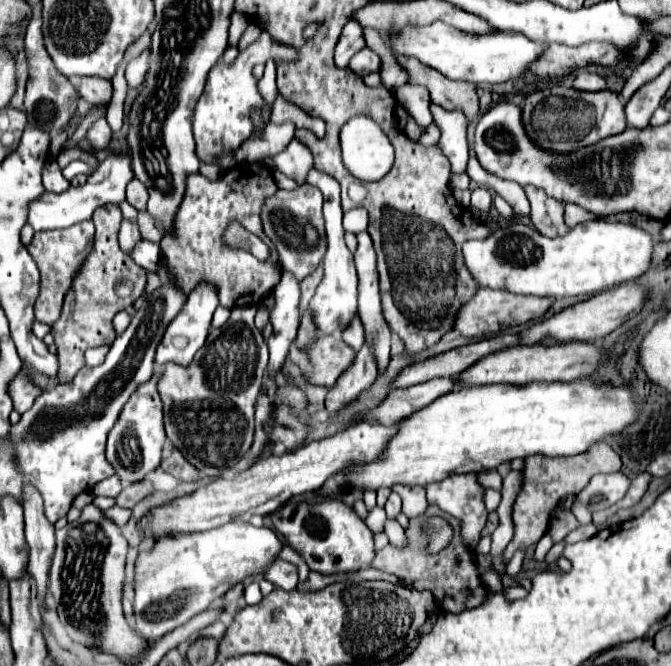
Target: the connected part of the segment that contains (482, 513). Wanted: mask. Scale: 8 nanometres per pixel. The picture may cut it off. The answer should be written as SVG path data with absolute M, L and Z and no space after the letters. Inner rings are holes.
M453 474L443 482L427 484L425 490L429 502L461 520L463 538L475 550L481 538L481 530L487 522L483 488L477 484L477 474Z

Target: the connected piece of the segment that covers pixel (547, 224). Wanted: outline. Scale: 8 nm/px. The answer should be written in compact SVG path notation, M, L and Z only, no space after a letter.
M525 186L525 194L531 202L531 222L543 236L555 238L555 236L563 236L563 234L567 234L567 230L571 230L565 224L565 218L563 218L565 210L559 200L549 198L543 190L539 190L535 186Z

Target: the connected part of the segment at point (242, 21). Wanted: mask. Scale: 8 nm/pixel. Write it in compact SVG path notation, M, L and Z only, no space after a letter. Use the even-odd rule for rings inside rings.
M231 12L231 18L229 20L231 20L231 26L229 26L229 46L237 46L241 34L249 26L249 18L245 14Z

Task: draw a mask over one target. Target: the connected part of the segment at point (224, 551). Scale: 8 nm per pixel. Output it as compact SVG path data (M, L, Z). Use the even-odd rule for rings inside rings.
M227 522L215 530L197 534L171 534L157 538L151 550L141 550L135 560L135 628L145 638L161 638L173 628L185 624L195 614L207 610L211 602L219 600L229 588L243 582L247 576L261 574L279 554L281 540L267 526L253 526L247 522Z

